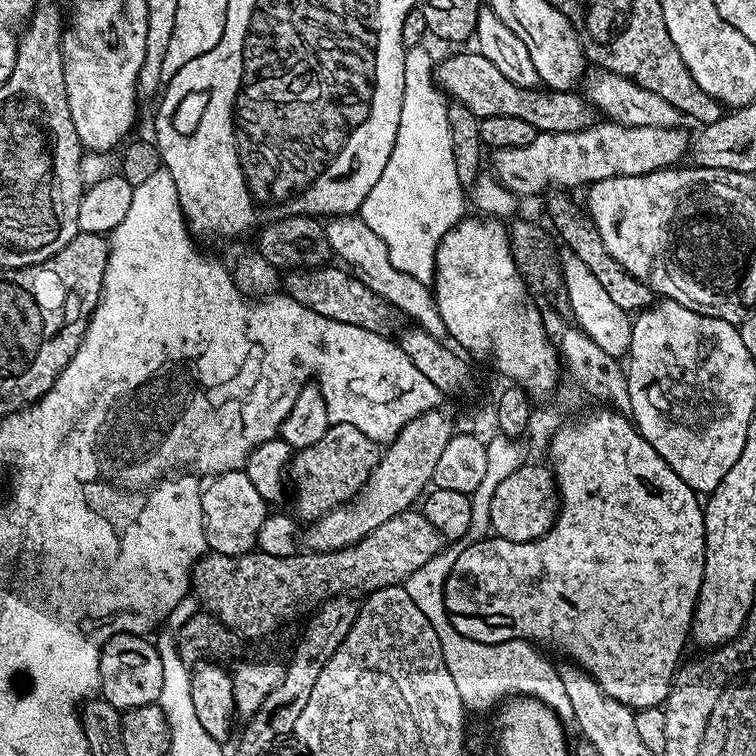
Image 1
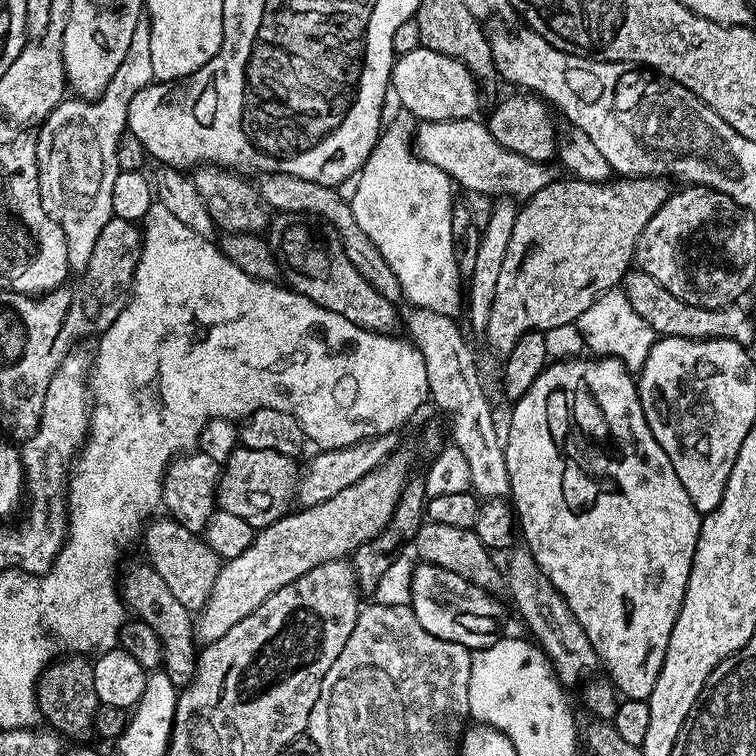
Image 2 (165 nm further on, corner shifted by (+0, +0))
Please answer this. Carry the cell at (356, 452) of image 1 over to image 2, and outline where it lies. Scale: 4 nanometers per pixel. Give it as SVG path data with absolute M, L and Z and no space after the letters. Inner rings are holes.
M237 446L223 461L220 480L216 483L219 511L242 518L254 529L262 529L287 516L294 504L298 487L298 467L291 456L278 450L256 450Z

